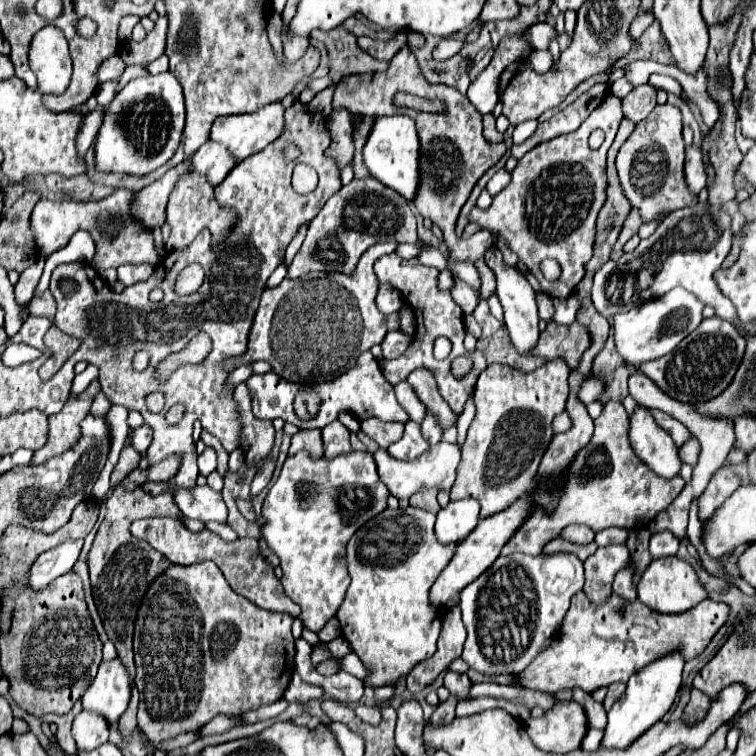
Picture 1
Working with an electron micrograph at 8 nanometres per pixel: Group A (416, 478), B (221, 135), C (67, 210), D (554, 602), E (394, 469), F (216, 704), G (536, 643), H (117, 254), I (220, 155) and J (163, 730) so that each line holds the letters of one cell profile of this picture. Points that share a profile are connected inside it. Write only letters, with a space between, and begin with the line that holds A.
A E
B
C H
D G
F J
I

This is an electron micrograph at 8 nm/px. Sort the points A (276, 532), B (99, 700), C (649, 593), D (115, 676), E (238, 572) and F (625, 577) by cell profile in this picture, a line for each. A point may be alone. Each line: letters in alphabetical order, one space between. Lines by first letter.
A
B D
C
E
F

